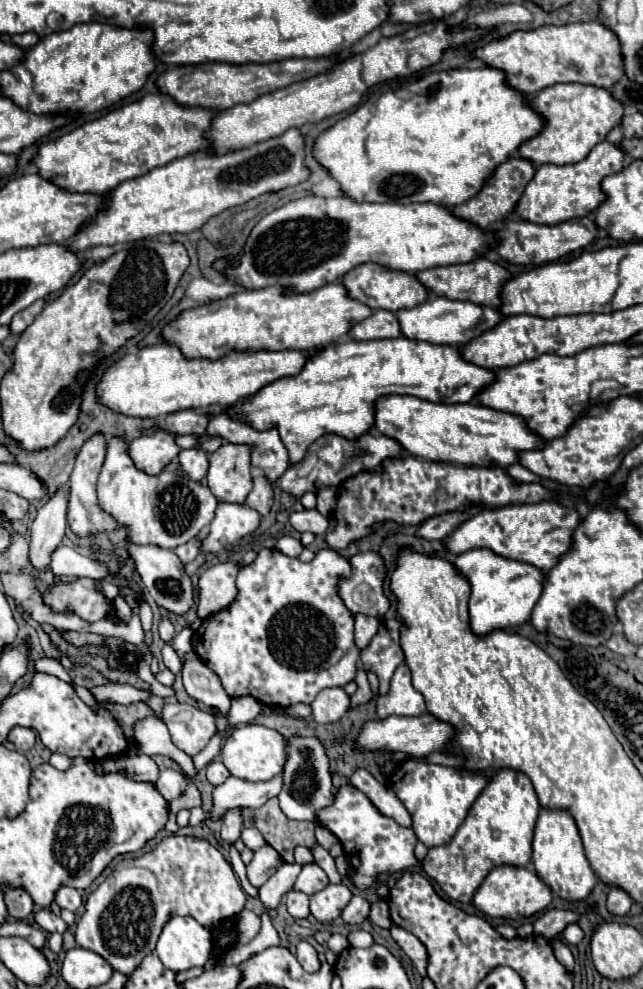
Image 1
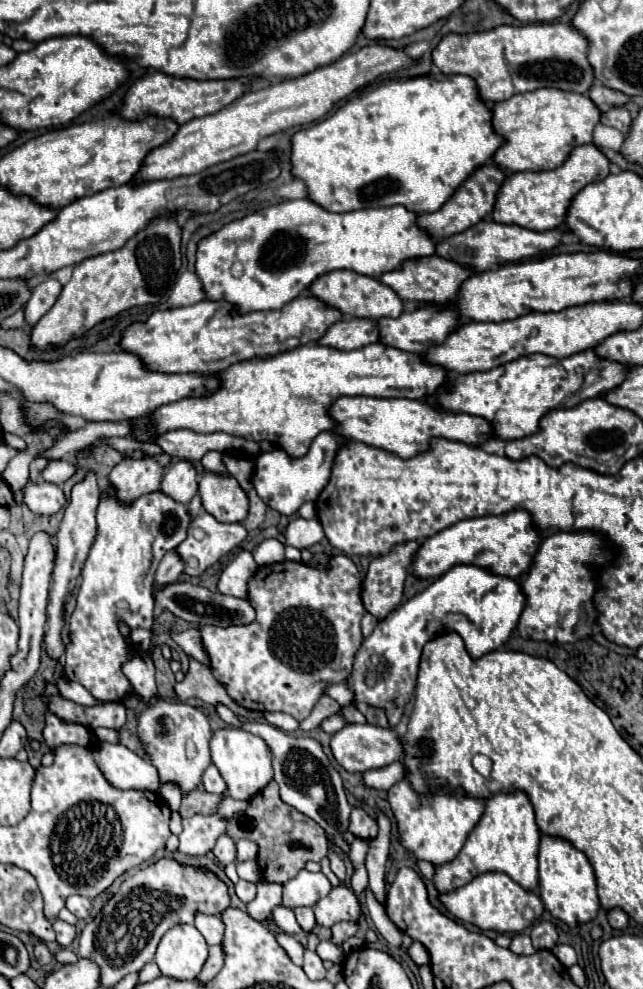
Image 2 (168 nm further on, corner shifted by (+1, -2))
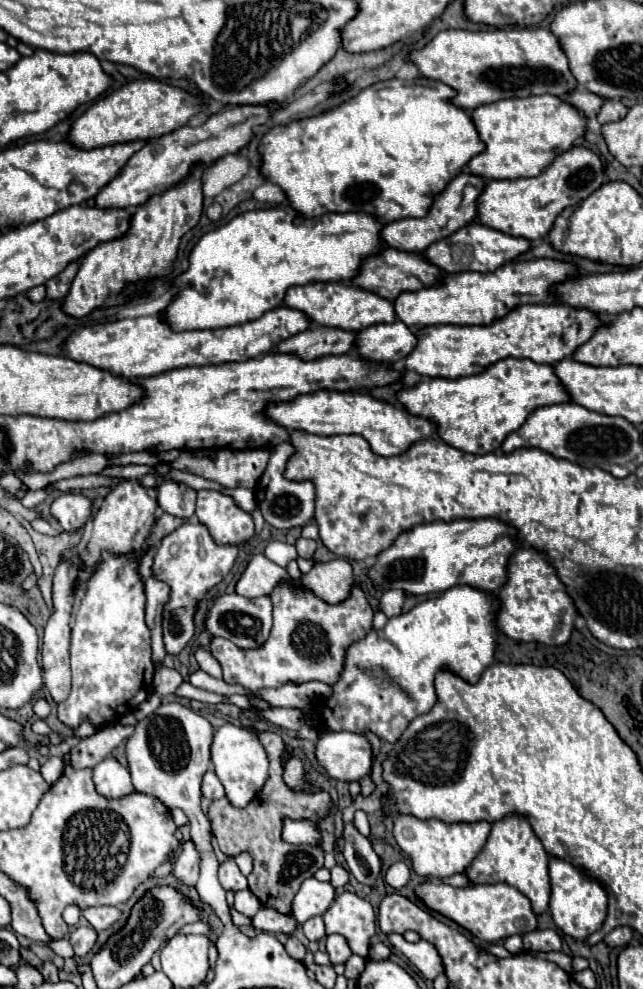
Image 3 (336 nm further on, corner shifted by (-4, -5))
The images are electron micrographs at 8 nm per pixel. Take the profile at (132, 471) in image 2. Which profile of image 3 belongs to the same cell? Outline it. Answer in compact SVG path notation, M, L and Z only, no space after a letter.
M123 480L117 486L111 488L111 492L103 498L101 506L95 510L93 519L86 522L77 532L81 532L81 543L83 537L88 537L87 546L81 552L81 570L79 570L79 580L81 586L93 572L93 566L97 564L101 550L107 550L111 554L125 554L129 550L141 550L145 546L145 540L151 532L151 526L155 522L155 512L157 512L157 490L155 488L145 488L139 480Z

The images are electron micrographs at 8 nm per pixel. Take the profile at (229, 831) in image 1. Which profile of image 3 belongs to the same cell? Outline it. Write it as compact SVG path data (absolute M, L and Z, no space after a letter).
M227 856L227 860L219 866L219 880L225 890L243 890L247 888L247 878L241 874L241 870L235 864L233 856Z

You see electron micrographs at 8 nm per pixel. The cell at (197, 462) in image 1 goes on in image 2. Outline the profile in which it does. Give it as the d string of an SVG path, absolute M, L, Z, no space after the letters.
M180 461L176 465L166 467L162 483L160 483L160 491L172 497L174 501L188 505L198 491L196 469L188 461Z

